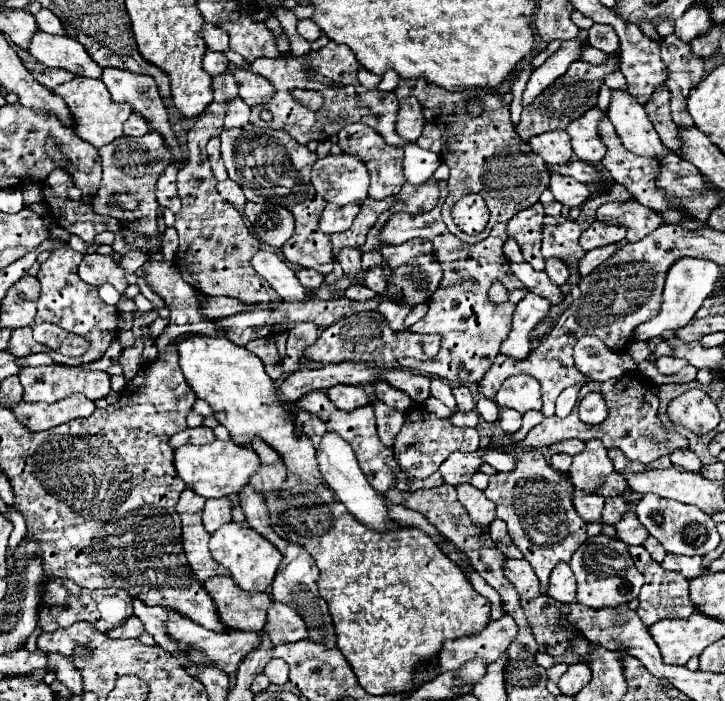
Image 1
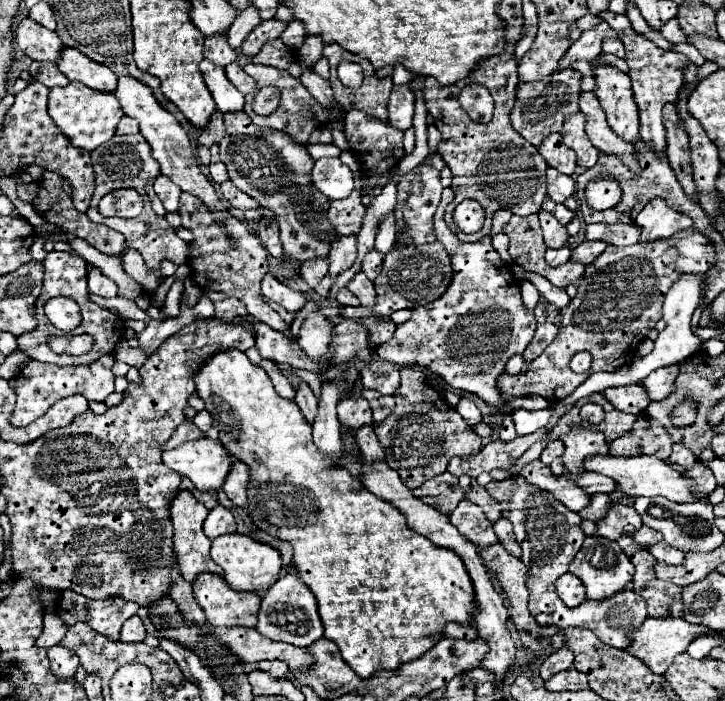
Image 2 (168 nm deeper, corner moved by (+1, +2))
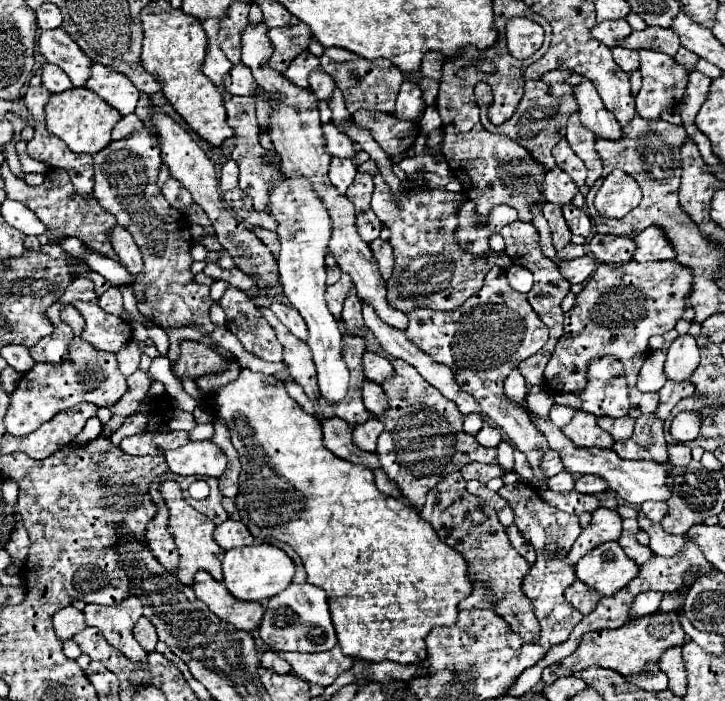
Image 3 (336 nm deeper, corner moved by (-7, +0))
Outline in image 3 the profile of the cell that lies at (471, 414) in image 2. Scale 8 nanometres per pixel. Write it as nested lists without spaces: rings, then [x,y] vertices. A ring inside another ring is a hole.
[[[489,422],[483,424],[483,428],[479,430],[479,434],[475,438],[485,448],[497,448],[501,444],[501,440],[503,440],[503,436],[499,434],[499,430],[495,426],[491,426]]]

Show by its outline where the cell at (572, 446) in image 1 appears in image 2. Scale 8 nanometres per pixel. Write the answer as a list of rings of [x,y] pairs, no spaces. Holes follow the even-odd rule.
[[[561,440],[549,442],[549,444],[545,446],[543,454],[541,454],[541,462],[549,466],[549,464],[551,464],[551,460],[553,460],[553,458],[557,458],[557,456],[563,456],[563,452],[565,452],[565,446],[563,446],[563,442],[561,442]]]

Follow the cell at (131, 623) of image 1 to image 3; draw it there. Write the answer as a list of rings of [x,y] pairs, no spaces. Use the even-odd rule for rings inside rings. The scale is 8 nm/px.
[[[143,616],[137,620],[137,624],[133,626],[133,636],[135,640],[141,644],[141,648],[145,652],[153,652],[155,644],[157,644],[157,632],[153,628],[153,624]]]

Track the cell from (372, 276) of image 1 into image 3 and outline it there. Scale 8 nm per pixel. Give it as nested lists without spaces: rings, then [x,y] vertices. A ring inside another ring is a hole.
[[[377,238],[369,246],[371,246],[373,254],[375,254],[375,260],[379,262],[383,280],[389,280],[391,278],[391,270],[393,270],[393,248],[391,248],[391,244],[381,240],[381,238]]]

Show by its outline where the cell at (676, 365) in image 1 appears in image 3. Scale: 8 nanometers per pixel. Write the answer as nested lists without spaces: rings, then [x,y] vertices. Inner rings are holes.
[[[687,380],[685,384],[671,384],[671,382],[665,382],[665,386],[659,390],[659,408],[657,408],[657,418],[659,420],[667,420],[671,410],[675,408],[675,404],[687,396],[693,396],[695,388],[691,388],[691,382]]]

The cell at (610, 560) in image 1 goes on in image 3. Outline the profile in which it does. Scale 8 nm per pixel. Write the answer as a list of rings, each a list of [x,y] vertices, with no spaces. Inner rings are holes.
[[[605,542],[577,562],[575,574],[603,596],[611,596],[639,574],[639,566],[625,556],[617,542]]]

